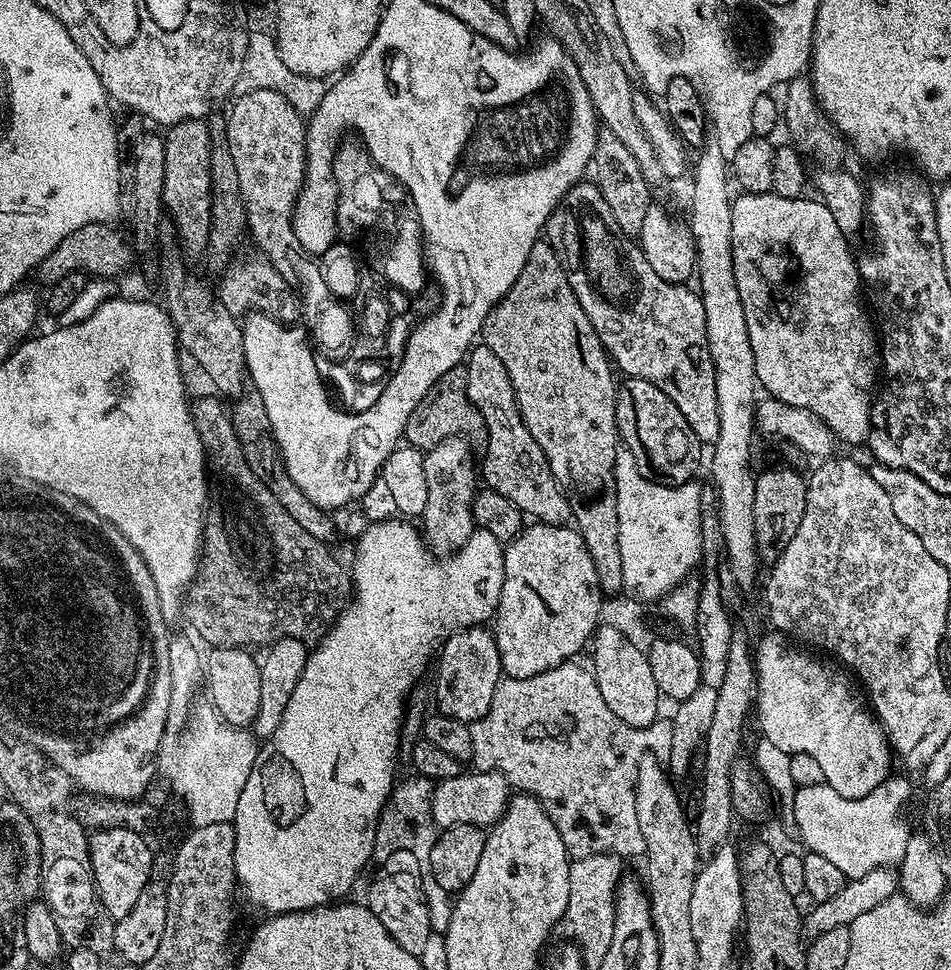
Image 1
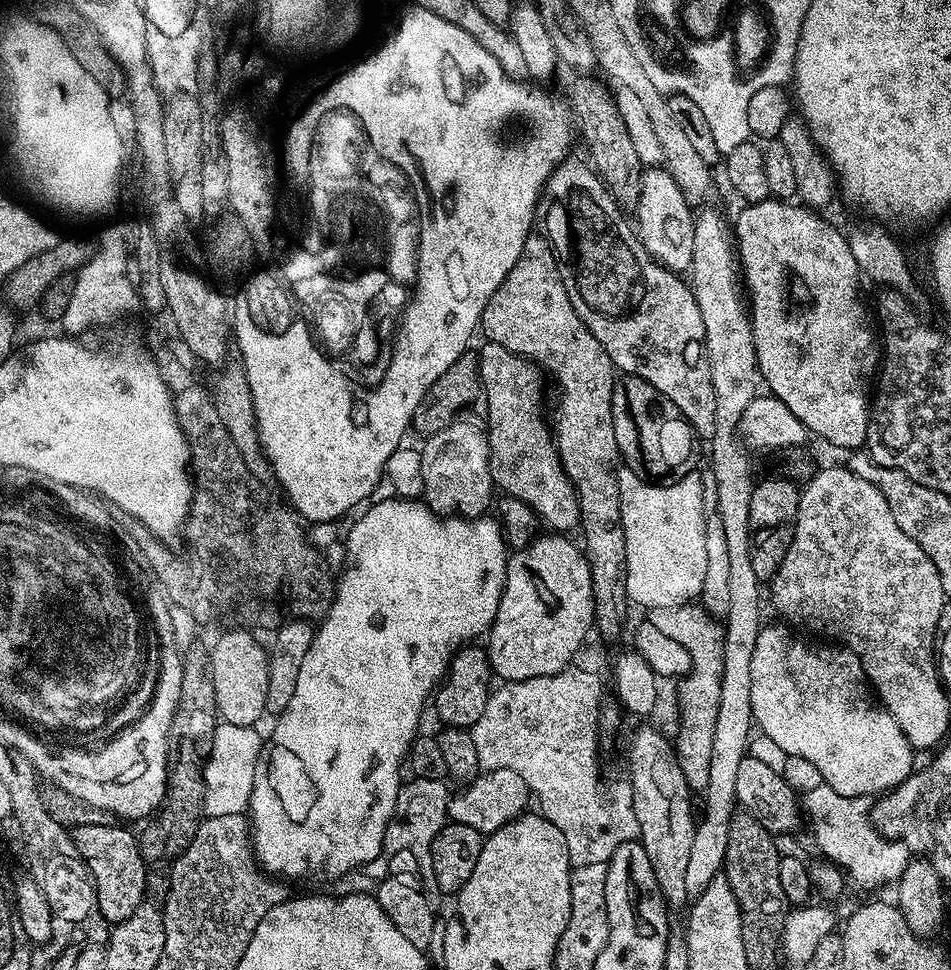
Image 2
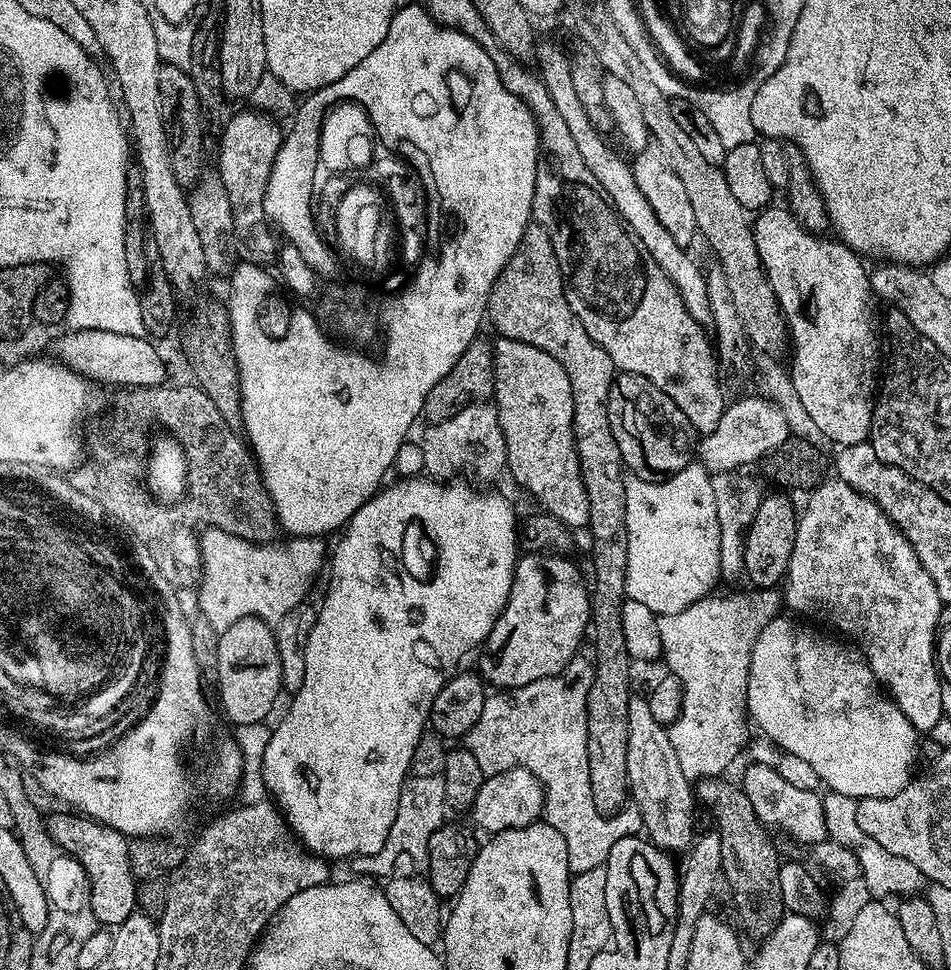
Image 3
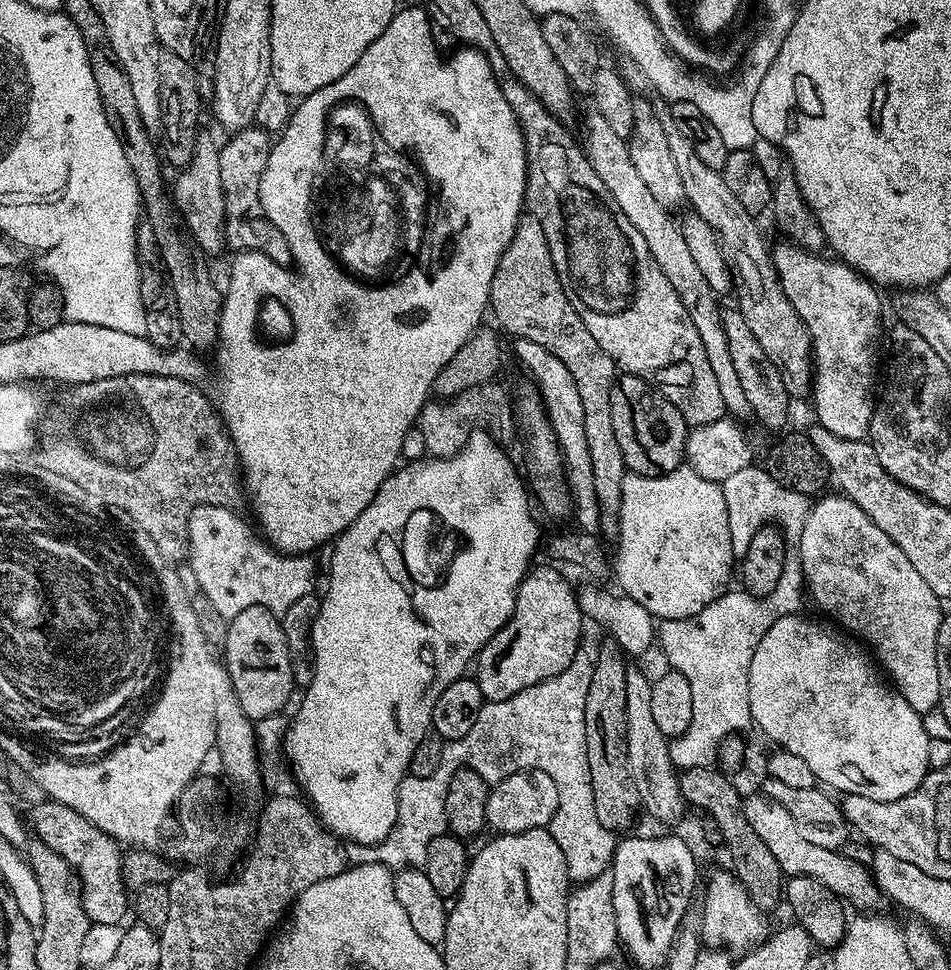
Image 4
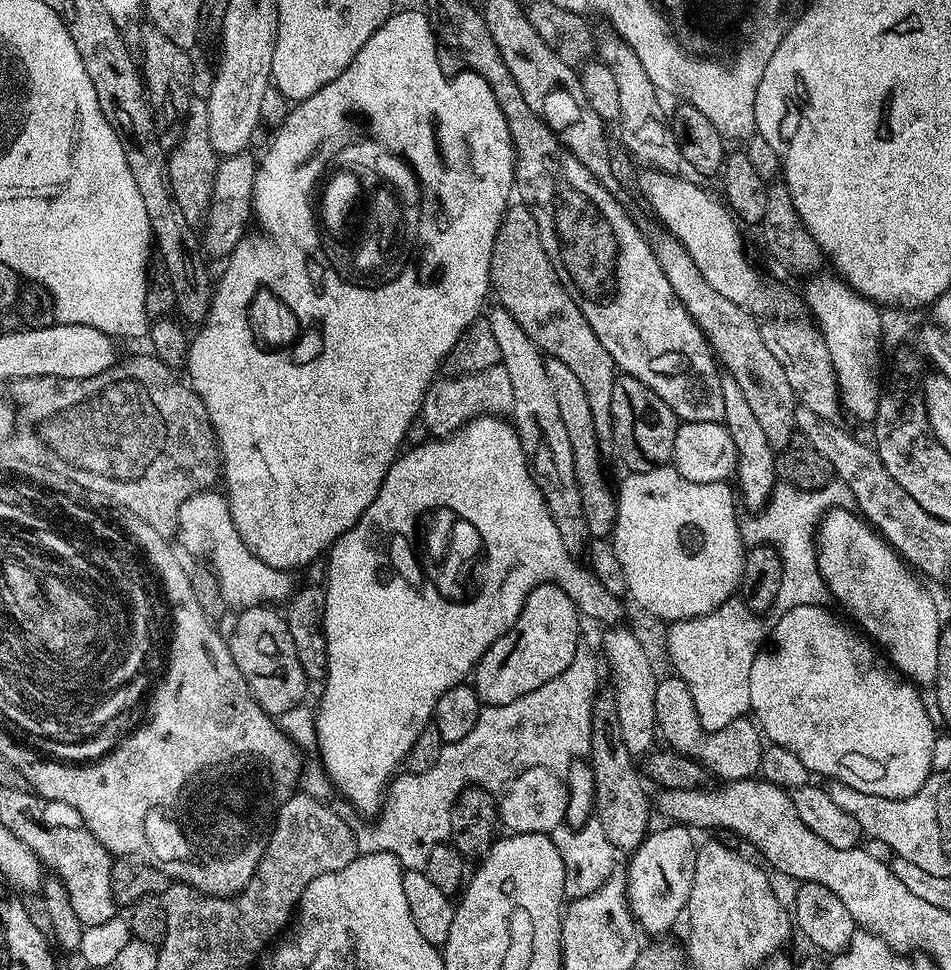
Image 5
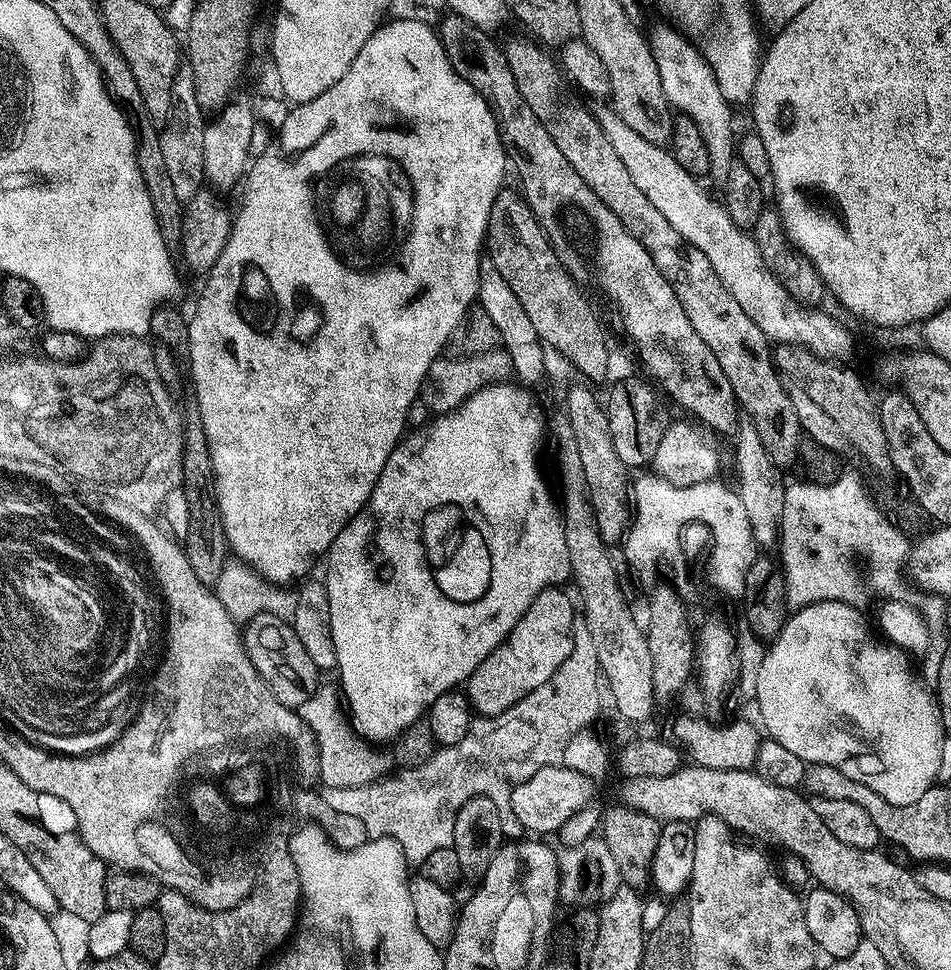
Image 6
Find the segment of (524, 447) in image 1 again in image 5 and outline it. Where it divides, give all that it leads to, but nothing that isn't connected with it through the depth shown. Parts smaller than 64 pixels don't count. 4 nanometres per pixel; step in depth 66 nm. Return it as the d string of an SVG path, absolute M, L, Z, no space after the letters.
M548 358L545 359L544 365L556 391L558 410L562 410L562 422L570 434L570 446L574 450L574 470L582 494L582 510L586 514L589 537L611 537L616 525L616 492L613 485L611 488L604 477L605 457L600 451L600 443L594 430L594 418L590 415L590 402L586 398L586 390L582 390L582 382L578 382L577 376L570 371L570 366L566 366L566 362Z

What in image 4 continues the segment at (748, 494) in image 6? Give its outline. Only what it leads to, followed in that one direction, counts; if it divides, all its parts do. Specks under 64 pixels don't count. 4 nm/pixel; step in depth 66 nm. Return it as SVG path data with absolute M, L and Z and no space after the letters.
M595 110L584 120L584 140L582 136L582 147L584 155L588 157L590 166L594 166L594 174L602 178L602 186L610 190L610 198L614 198L616 209L626 218L630 218L630 226L646 238L646 246L650 246L650 254L654 254L654 262L670 278L670 286L682 298L682 306L686 306L686 314L690 314L690 322L694 322L694 330L702 338L702 347L706 350L706 359L710 361L710 366L714 369L714 378L718 382L718 390L724 399L724 410L729 417L746 418L752 416L750 401L746 398L746 393L742 390L742 382L738 379L738 373L734 366L734 361L730 359L730 344L726 342L724 327L720 322L721 305L716 305L718 295L710 288L706 277L698 270L697 263L694 262L693 255L686 244L686 238L680 232L678 220L672 217L673 213L650 194L646 182L642 182L634 162L630 162L630 150L628 140L618 138L616 131L602 118L602 114Z

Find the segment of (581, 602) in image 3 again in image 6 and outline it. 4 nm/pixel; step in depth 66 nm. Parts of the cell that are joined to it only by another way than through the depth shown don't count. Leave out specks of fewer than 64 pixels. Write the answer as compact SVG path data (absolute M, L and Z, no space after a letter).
M560 586L543 588L530 602L530 610L518 618L514 630L487 658L474 670L474 674L466 681L466 695L473 709L480 716L497 716L514 706L530 690L538 690L548 679L570 658L570 650L574 646L574 622L578 612L572 609L572 600Z

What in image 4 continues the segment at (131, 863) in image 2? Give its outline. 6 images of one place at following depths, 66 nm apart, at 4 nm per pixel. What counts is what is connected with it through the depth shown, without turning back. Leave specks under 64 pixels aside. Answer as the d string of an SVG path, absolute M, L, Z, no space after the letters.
M47 802L33 807L30 814L32 814L30 828L34 833L35 839L44 842L46 846L54 850L55 854L60 854L76 872L81 884L81 905L85 908L91 923L120 924L123 921L123 916L127 912L129 915L130 912L130 892L124 889L127 887L122 878L122 862L120 861L122 848L118 841L110 834L98 830L98 826L94 826L94 822L82 818L82 814L78 814L73 808L65 804Z

